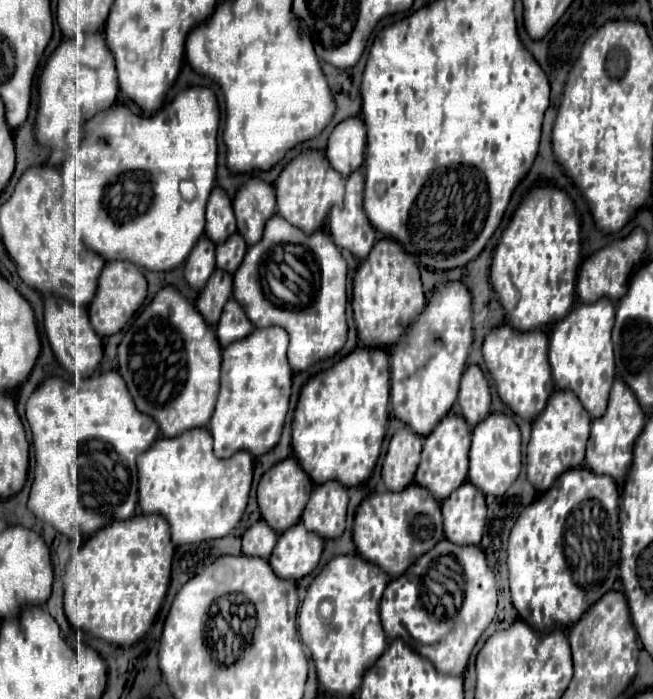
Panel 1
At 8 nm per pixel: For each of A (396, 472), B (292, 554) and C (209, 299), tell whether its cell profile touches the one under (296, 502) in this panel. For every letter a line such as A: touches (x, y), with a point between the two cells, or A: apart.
A: apart
B: touches (289, 528)
C: apart

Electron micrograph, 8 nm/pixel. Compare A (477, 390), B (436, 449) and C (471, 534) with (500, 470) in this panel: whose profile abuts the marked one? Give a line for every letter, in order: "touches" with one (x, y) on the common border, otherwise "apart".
A: touches (481, 421)
B: touches (468, 454)
C: touches (476, 488)

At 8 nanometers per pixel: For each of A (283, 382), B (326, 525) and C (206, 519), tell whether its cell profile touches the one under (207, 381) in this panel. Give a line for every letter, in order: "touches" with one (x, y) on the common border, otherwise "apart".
A: touches (217, 389)
B: apart
C: touches (183, 432)

